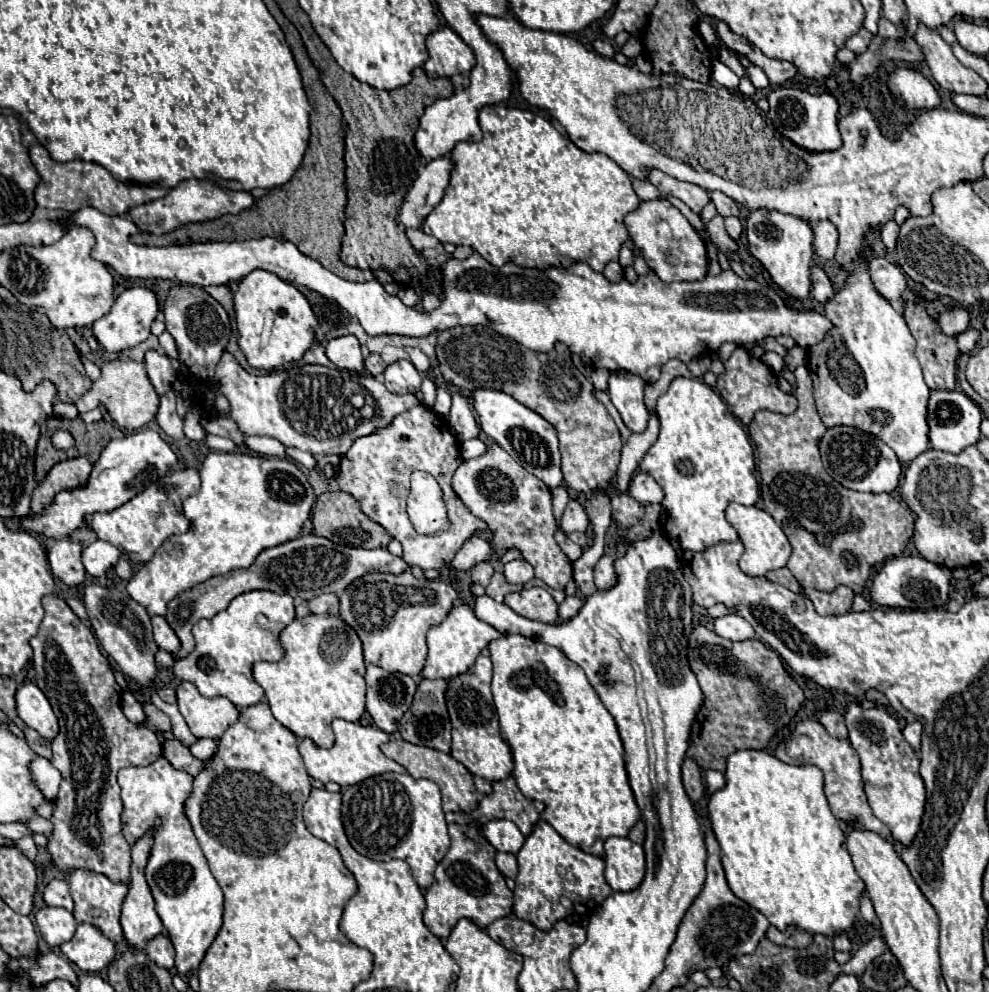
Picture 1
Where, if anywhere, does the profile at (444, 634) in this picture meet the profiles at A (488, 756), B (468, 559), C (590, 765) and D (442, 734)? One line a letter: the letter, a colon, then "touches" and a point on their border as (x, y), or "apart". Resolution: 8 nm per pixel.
A: touches (464, 671)
B: apart
C: touches (493, 639)
D: touches (432, 678)

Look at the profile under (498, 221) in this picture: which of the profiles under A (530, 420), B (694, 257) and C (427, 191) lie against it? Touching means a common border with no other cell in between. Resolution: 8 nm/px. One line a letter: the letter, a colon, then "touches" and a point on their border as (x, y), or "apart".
A: apart
B: touches (624, 222)
C: touches (443, 191)

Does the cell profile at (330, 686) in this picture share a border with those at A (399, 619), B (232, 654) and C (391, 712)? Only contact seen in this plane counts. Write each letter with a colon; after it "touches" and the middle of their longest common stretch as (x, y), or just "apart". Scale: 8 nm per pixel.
A: touches (356, 635)
B: touches (270, 661)
C: touches (365, 687)

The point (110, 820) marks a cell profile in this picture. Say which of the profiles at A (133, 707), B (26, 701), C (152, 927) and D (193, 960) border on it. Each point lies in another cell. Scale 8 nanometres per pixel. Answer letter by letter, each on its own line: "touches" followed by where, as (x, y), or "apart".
A: touches (123, 713)
B: touches (51, 706)
C: touches (130, 864)
D: touches (121, 799)

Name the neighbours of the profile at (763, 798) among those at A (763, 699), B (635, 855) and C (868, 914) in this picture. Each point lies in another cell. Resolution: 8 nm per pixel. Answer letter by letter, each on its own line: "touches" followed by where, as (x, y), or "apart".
A: touches (740, 749)
B: apart
C: touches (859, 904)

